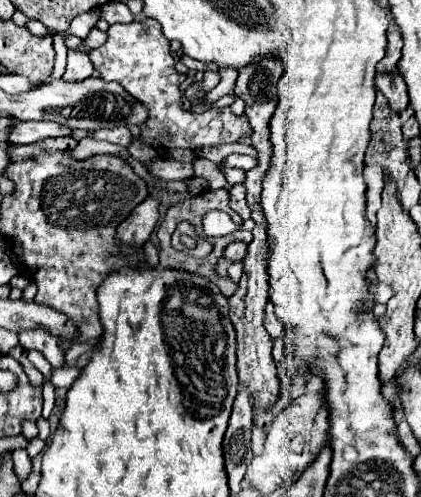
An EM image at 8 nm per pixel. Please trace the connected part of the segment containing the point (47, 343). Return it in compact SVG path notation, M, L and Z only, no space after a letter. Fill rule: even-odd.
M22 331L18 333L20 337L20 345L28 351L28 349L38 349L42 351L42 355L52 363L52 367L62 367L64 363L64 353L58 347L58 339L54 335L50 335L48 331Z

